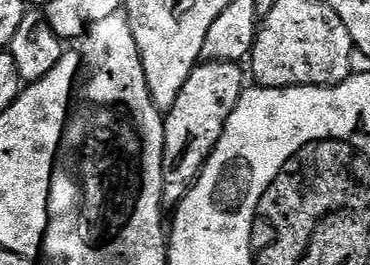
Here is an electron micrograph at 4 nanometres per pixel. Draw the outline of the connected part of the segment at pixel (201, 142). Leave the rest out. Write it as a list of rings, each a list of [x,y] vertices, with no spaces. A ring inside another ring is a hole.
[[[201,62],[190,73],[182,93],[178,95],[178,101],[167,108],[164,121],[164,132],[168,137],[167,154],[176,158],[176,167],[182,178],[198,180],[211,161],[212,154],[224,136],[228,119],[246,90],[246,71],[242,68],[240,63]]]

